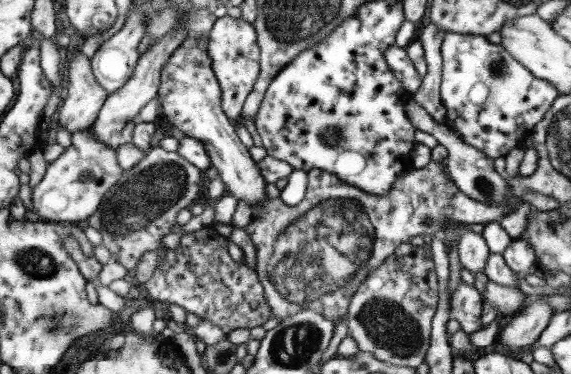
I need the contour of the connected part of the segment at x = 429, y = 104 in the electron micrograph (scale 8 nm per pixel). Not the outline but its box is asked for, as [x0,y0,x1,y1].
[412,22,446,124]

